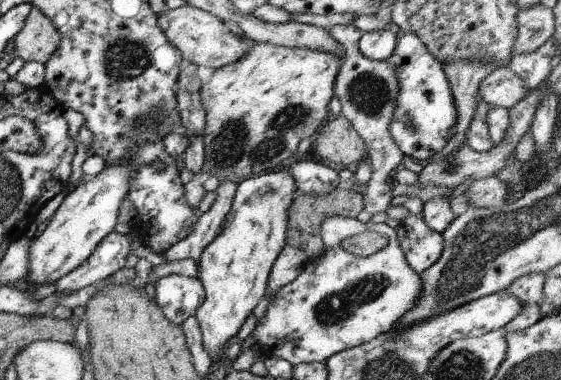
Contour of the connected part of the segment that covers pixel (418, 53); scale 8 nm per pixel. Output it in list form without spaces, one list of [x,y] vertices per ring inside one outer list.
[[[400,34],[389,62],[395,66],[399,81],[397,104],[389,122],[389,132],[405,156],[417,158],[424,165],[445,148],[457,130],[457,108],[450,82],[442,63],[427,50],[416,34]]]

